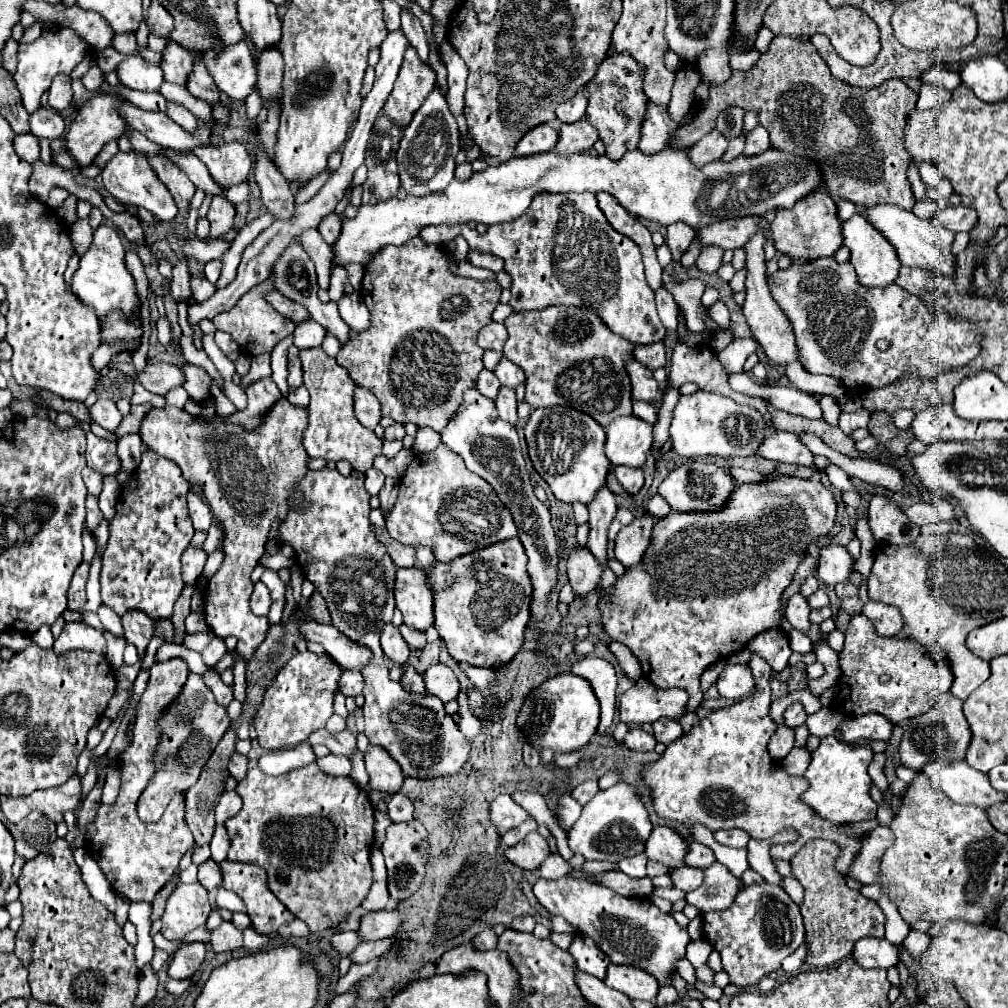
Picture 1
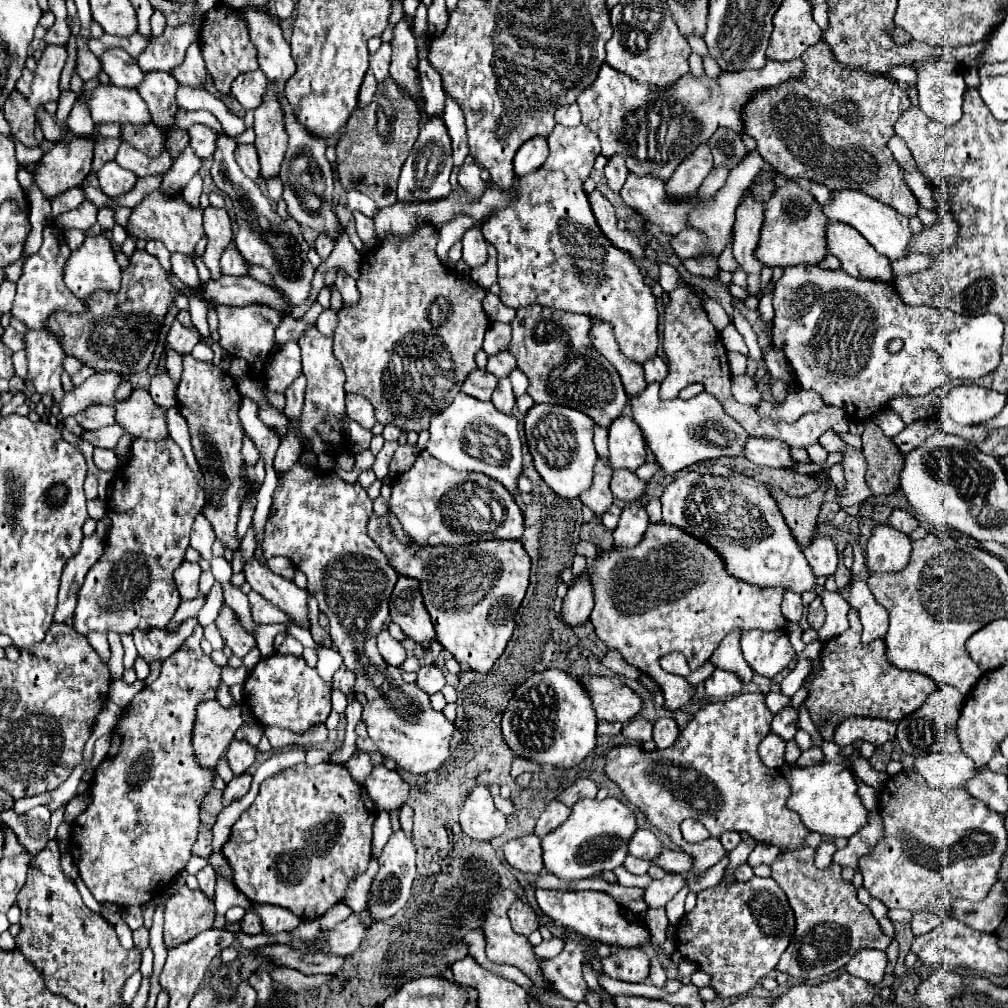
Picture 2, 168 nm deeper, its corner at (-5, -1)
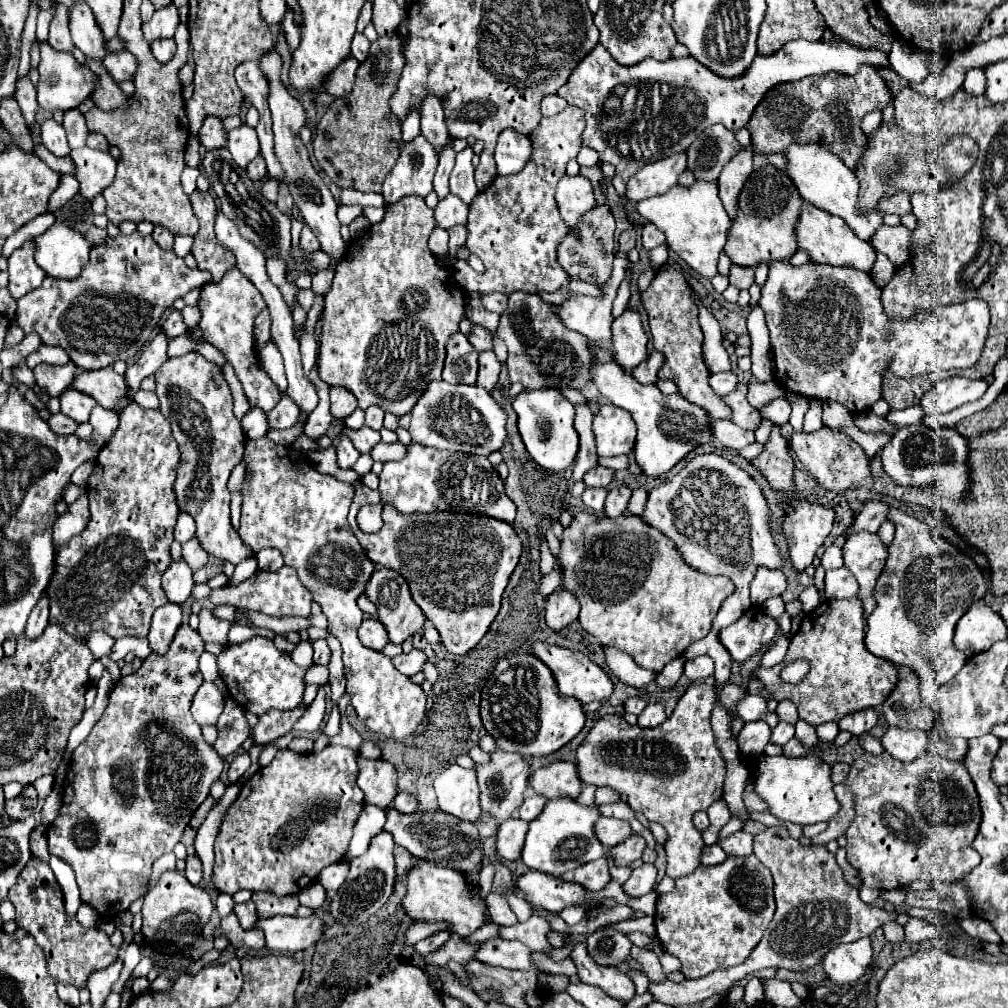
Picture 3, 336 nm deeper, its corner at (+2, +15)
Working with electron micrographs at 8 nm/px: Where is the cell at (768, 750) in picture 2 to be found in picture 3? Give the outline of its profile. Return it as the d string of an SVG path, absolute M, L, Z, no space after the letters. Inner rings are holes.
M747 722L737 734L737 746L747 756L763 754L771 736L771 728L765 722Z

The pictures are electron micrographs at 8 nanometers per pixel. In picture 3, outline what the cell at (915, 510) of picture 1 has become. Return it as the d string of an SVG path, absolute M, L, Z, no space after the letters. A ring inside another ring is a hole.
M869 500L865 502L863 510L855 516L853 524L843 532L843 536L849 536L849 534L855 534L855 532L871 532L875 534L881 526L883 520L887 520L885 516L889 514L889 506L883 504L883 502L877 502L877 500Z

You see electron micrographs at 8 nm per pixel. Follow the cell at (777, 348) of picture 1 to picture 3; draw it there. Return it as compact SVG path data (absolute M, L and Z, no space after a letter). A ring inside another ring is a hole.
M743 148L721 170L717 186L719 186L719 196L723 202L723 208L727 210L729 218L735 218L735 214L737 214L737 196L739 196L747 176L753 170L751 164L753 164L753 150Z

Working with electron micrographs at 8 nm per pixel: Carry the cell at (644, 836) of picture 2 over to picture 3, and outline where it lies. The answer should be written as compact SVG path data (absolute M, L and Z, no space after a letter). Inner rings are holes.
M599 818L593 828L597 832L597 840L601 840L601 844L605 844L605 848L617 846L631 834L629 822L617 820L617 818Z

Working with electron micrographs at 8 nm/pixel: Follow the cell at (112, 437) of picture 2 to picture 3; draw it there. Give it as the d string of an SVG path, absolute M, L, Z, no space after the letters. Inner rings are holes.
M61 412L49 416L49 418L47 418L47 424L49 424L49 428L53 428L53 432L57 432L59 436L69 436L69 434L73 434L75 428L77 428L77 422L71 420L69 416L61 414Z

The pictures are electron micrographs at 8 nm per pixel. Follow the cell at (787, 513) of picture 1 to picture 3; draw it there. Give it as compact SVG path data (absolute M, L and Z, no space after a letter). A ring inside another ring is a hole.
M577 512L563 530L557 566L563 572L561 590L573 592L581 604L581 628L595 636L603 646L615 646L627 652L639 666L651 672L661 672L663 666L679 658L691 642L707 636L723 600L735 591L729 578L707 576L689 568L669 538L633 514L611 520Z

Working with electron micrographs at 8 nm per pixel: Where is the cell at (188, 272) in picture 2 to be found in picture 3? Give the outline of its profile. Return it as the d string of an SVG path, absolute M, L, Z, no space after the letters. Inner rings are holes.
M155 226L155 230L153 230L153 240L163 248L163 250L171 250L171 246L173 246L173 234L167 230L167 228L163 228L163 226Z

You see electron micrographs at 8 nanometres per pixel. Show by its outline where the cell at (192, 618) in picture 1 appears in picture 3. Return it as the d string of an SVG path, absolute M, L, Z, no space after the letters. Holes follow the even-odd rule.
M181 626L165 656L151 654L135 674L115 684L101 720L87 740L73 750L67 784L63 784L63 806L55 822L47 826L47 848L49 854L75 870L81 902L91 904L103 918L129 910L137 898L145 896L153 862L173 850L193 812L209 796L211 784L219 780L223 770L223 760L205 742L199 724L189 712L191 698L203 684L199 672L201 652L203 640L199 632Z

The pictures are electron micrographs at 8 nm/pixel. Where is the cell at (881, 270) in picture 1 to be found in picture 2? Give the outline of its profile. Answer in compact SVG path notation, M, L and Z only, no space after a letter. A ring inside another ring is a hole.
M830 222L826 230L828 252L842 262L842 270L860 280L892 280L892 266L886 256L880 256L860 232L840 222Z

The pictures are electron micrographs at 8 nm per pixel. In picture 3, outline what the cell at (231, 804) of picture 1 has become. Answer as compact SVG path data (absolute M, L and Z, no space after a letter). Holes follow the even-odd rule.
M243 752L243 754L239 754L233 762L231 762L231 766L229 766L229 772L227 772L227 776L229 776L229 780L231 782L237 782L243 774L245 774L245 770L251 766L251 758L249 758L249 752Z

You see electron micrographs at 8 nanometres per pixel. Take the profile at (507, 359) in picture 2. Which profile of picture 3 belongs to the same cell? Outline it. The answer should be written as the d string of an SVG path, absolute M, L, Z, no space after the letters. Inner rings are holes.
M471 326L469 334L467 334L467 340L471 342L471 346L477 350L477 352L483 352L483 350L491 350L491 334L481 328L481 326Z

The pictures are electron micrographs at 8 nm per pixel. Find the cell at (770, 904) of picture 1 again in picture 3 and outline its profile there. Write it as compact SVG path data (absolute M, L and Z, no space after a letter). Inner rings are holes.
M729 856L725 862L715 866L695 868L689 876L675 880L675 890L661 894L655 906L655 930L665 952L681 960L679 972L685 978L701 978L709 972L741 964L761 940L775 912L773 878L771 872L751 856Z

